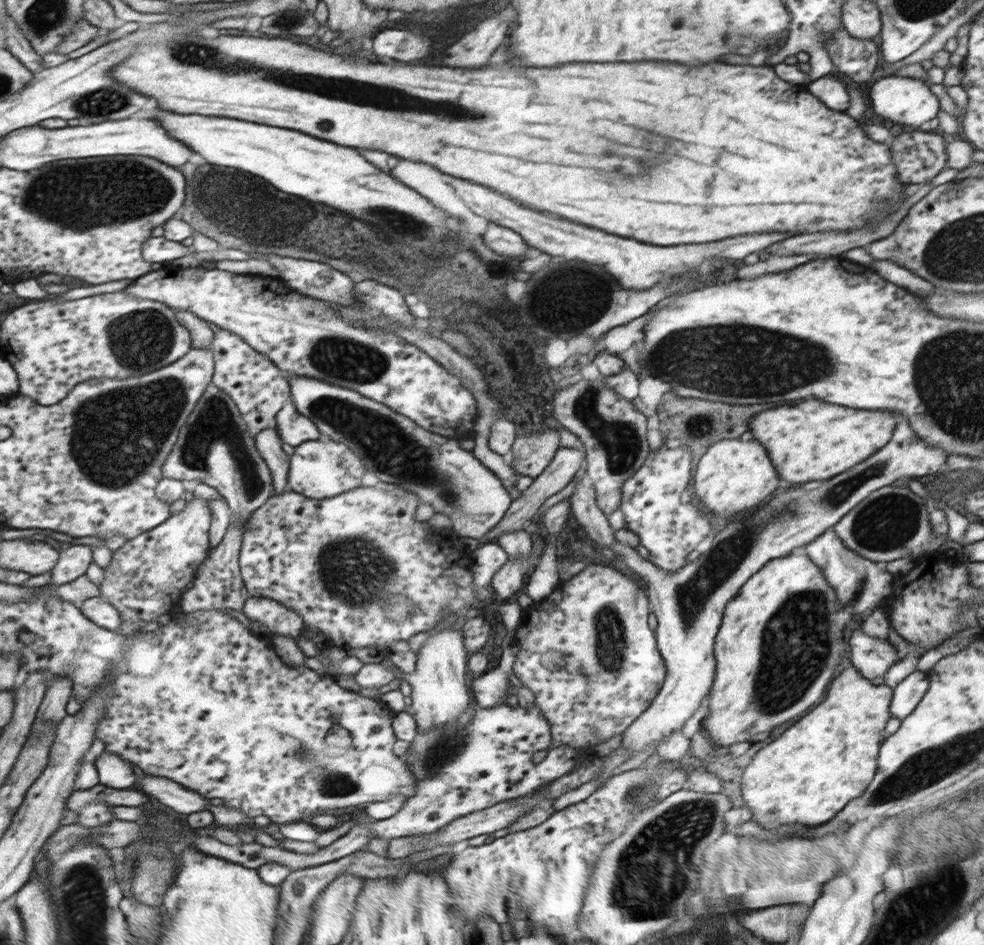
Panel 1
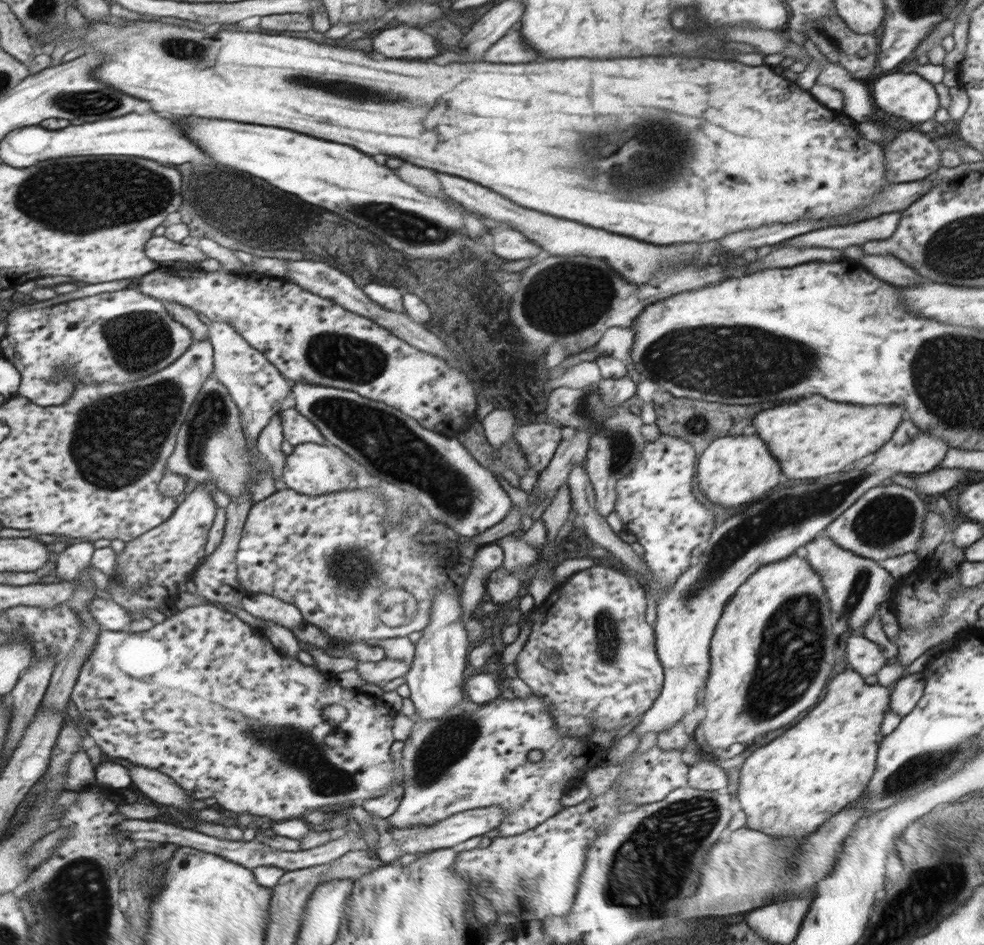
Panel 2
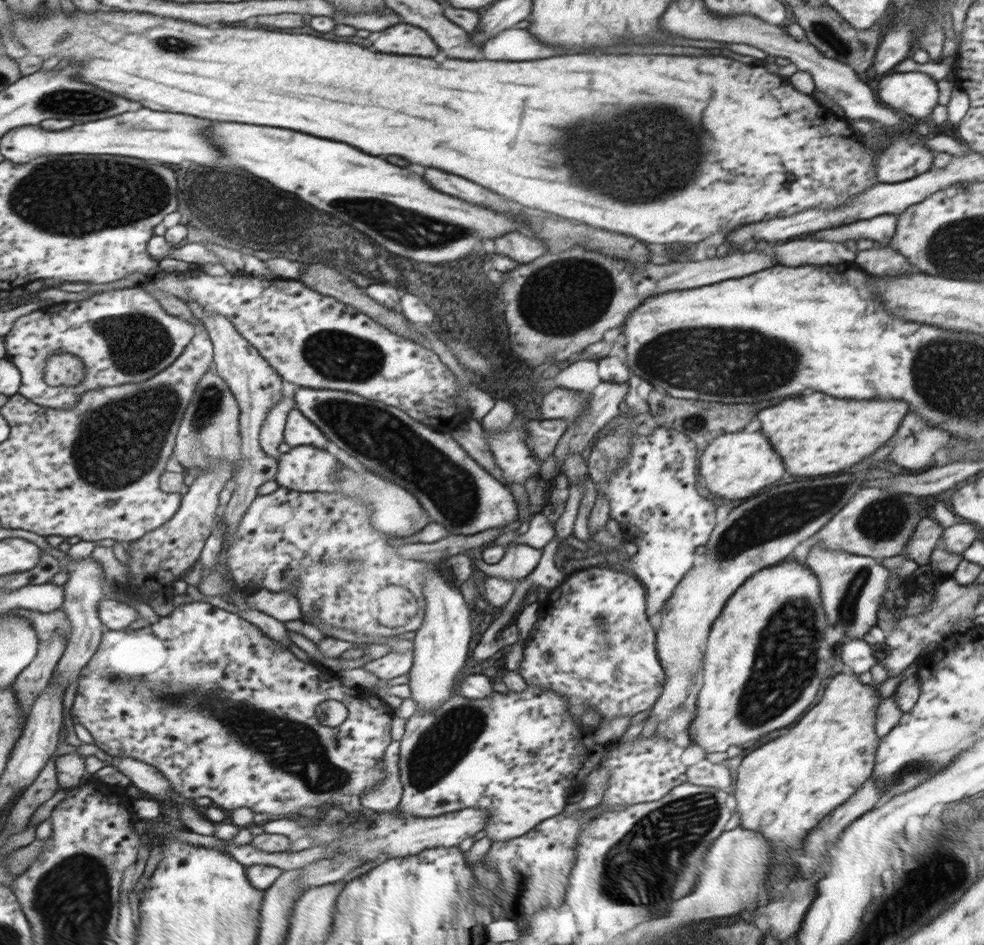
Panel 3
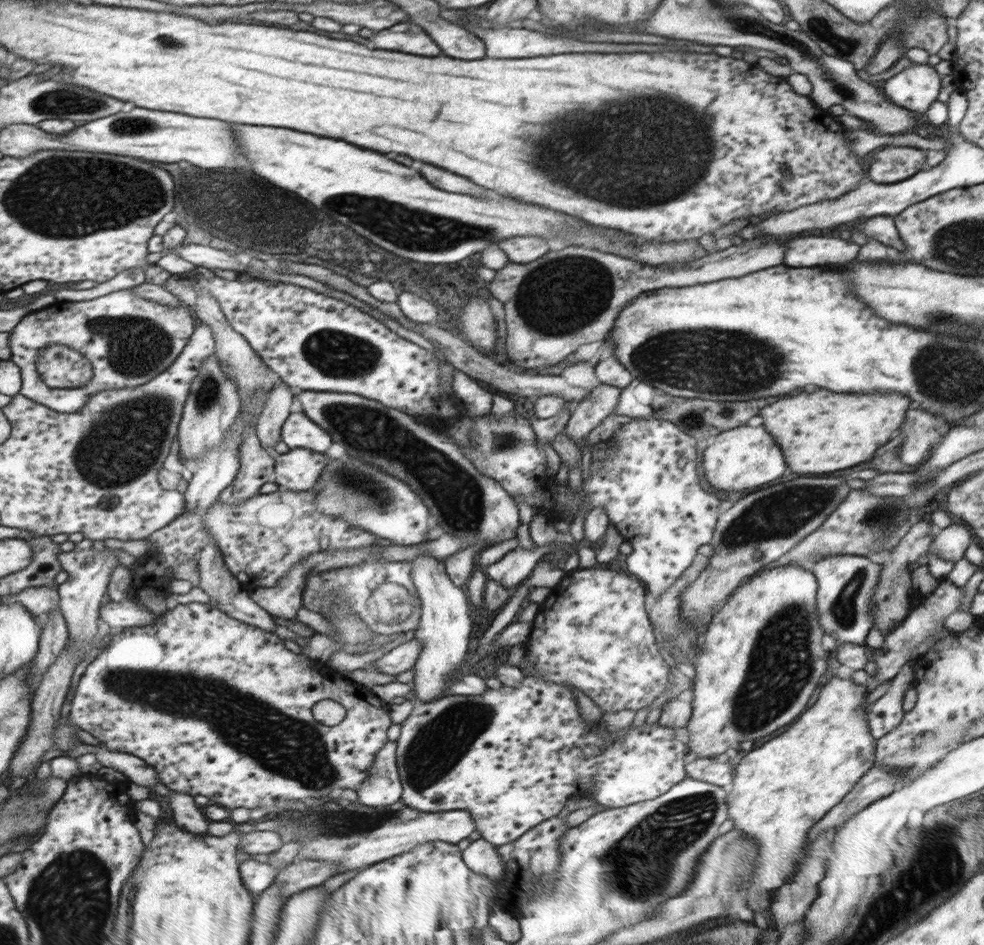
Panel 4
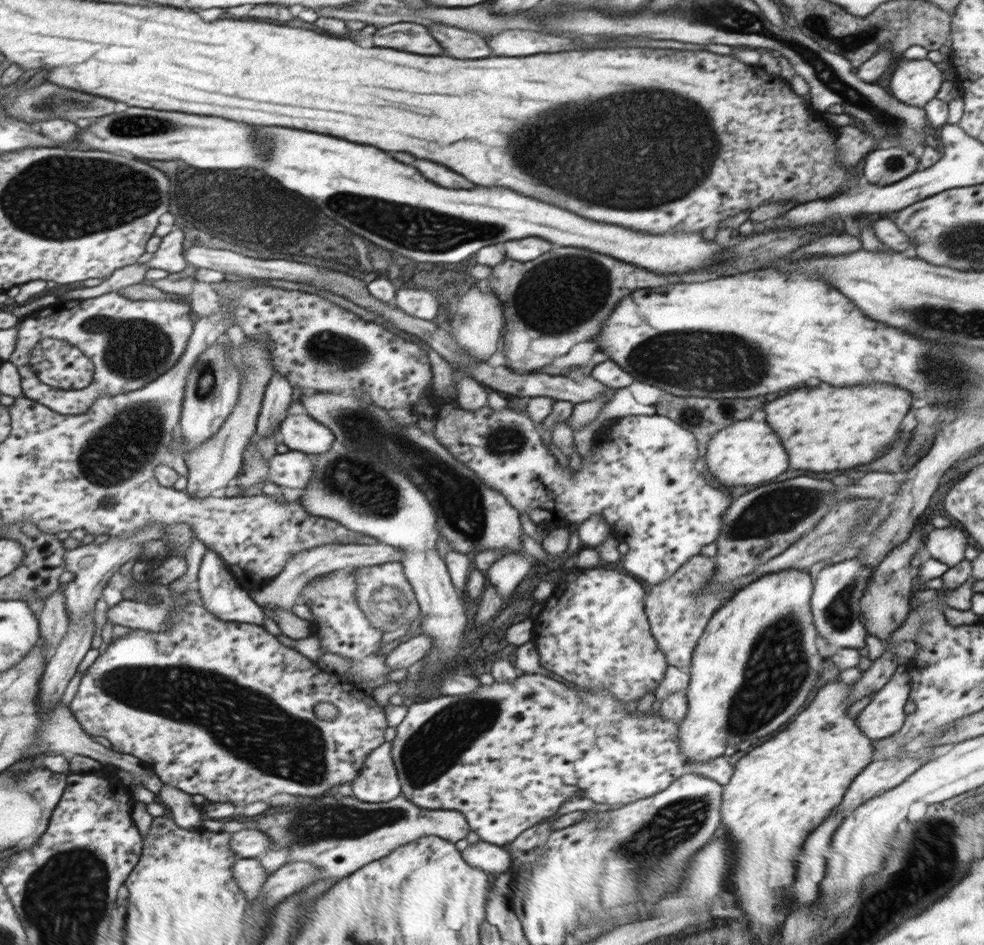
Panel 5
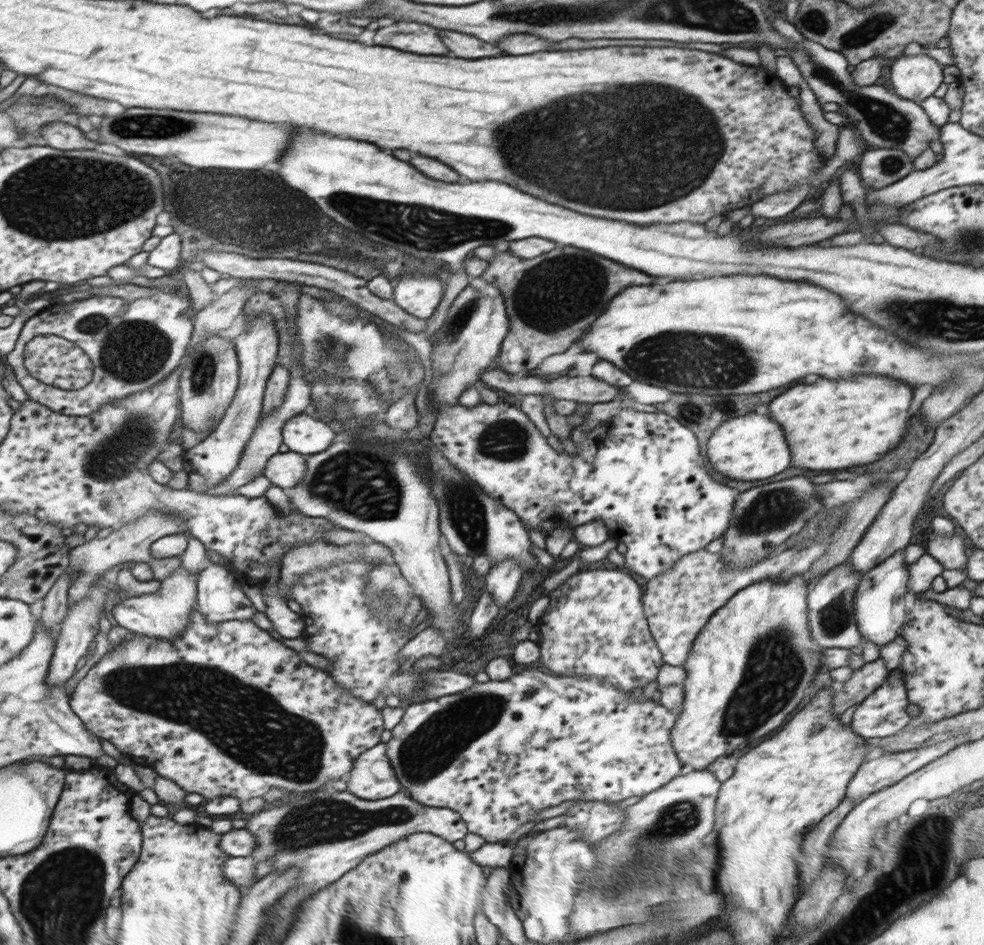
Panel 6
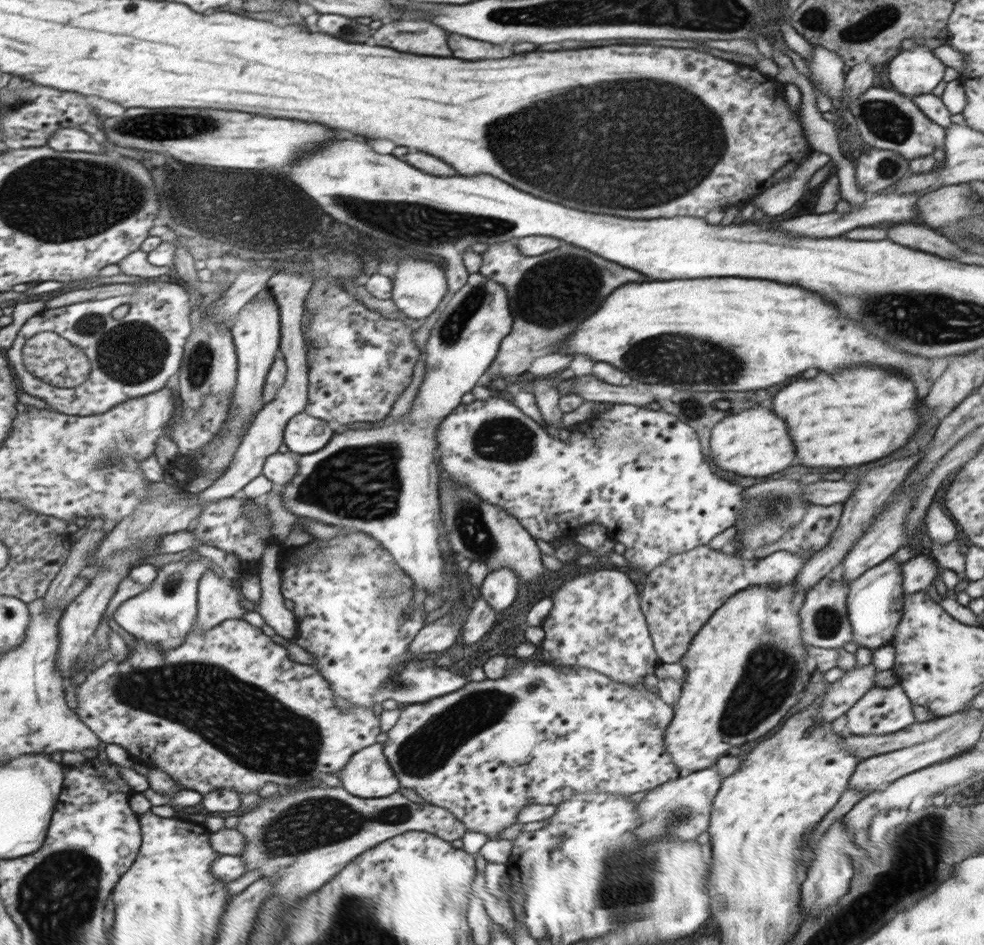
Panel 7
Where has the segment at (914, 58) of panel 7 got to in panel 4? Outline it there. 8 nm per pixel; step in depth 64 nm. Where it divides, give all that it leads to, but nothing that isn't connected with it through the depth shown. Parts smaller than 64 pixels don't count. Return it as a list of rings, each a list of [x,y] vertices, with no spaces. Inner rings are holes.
[[[913,63],[894,74],[884,84],[884,96],[898,106],[924,116],[932,102],[941,94],[942,76],[932,65]]]

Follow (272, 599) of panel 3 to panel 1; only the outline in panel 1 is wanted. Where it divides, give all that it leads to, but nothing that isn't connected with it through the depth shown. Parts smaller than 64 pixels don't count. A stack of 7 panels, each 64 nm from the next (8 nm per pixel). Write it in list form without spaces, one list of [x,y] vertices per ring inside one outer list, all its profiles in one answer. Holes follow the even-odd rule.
[[[249,596],[242,612],[250,620],[262,622],[273,633],[298,638],[304,631],[302,616],[270,598]]]

